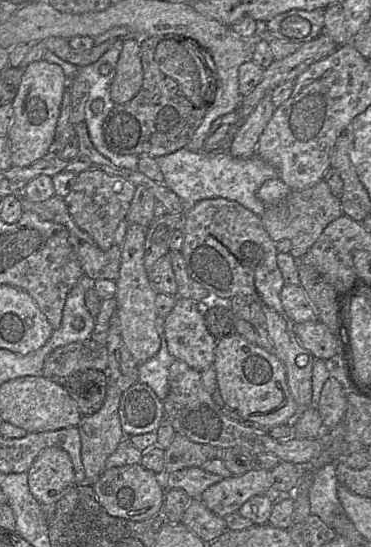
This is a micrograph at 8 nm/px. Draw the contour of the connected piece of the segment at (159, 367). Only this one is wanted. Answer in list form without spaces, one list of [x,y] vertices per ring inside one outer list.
[[[157,316],[155,326],[161,340],[156,355],[138,365],[138,382],[148,385],[162,401],[169,392],[168,374],[171,364],[176,360],[168,351],[164,333],[165,317]]]

